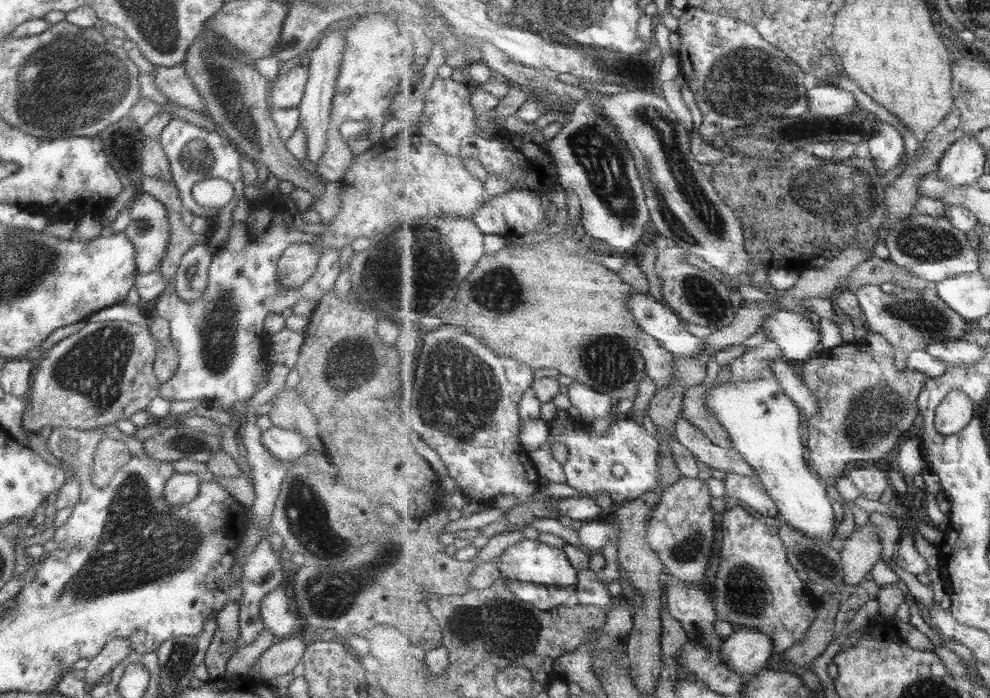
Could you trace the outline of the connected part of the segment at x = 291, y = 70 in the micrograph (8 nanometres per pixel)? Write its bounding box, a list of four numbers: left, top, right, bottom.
[269,62,307,109]

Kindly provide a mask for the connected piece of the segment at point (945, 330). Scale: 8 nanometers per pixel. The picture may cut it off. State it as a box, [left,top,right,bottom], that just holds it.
[853,282,973,370]

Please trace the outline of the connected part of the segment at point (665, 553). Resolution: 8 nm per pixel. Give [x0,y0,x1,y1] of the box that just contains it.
[647,477,715,592]

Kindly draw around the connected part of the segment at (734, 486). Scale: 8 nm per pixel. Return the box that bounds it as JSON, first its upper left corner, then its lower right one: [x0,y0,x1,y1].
[724,474,780,518]

